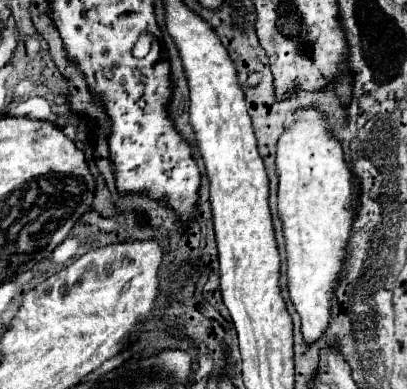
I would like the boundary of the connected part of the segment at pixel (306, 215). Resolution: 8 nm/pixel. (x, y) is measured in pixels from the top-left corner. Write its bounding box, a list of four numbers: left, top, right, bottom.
[278,108,358,344]

